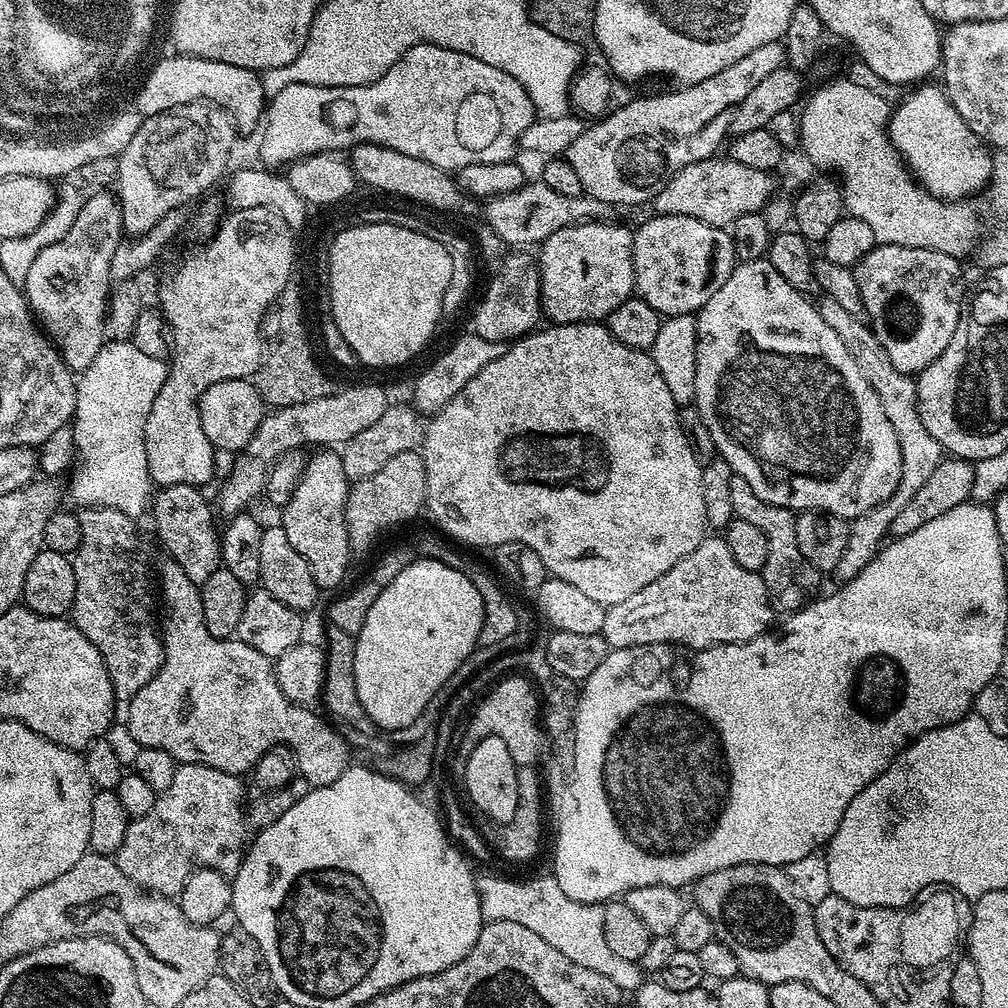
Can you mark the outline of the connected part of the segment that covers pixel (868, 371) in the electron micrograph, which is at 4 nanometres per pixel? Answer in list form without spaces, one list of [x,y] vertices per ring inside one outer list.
[[[825,294],[821,295],[819,299],[821,300],[818,300],[818,307],[822,314],[822,322],[826,322],[826,326],[830,326],[830,330],[834,330],[834,334],[838,334],[838,338],[842,338],[842,346],[846,346],[846,350],[850,350],[858,370],[862,370],[862,378],[866,378],[866,382],[872,387],[874,394],[878,394],[878,398],[882,402],[882,410],[886,414],[886,418],[890,418],[890,426],[894,426],[894,434],[898,438],[900,447],[900,481],[894,494],[884,503],[866,510],[849,523],[848,537],[843,550],[840,551],[834,573],[834,579],[837,580],[835,583],[843,586],[851,582],[880,551],[882,543],[892,531],[892,523],[894,518],[898,518],[902,506],[906,506],[906,502],[910,502],[910,498],[914,498],[914,494],[918,494],[919,488],[926,483],[926,478],[930,478],[934,466],[940,464],[942,449],[938,438],[933,438],[930,430],[926,430],[926,426],[922,426],[922,418],[918,414],[916,405],[915,379],[909,373],[900,372],[894,366],[894,362],[890,362],[890,356],[886,354],[882,342],[878,342],[871,327],[859,315],[850,313],[845,307],[841,307],[841,304],[834,298]]]

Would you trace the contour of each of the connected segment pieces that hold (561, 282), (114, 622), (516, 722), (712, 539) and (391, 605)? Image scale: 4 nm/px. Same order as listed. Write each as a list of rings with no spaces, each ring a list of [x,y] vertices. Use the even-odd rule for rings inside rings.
[[[585,222],[571,224],[568,228],[550,234],[550,238],[539,245],[538,267],[540,269],[540,307],[552,324],[582,324],[600,322],[622,302],[630,299],[634,292],[636,275],[632,273],[633,229],[623,228],[617,222]]]
[[[88,506],[79,513],[79,518],[82,538],[78,550],[70,557],[76,583],[70,620],[102,656],[117,701],[127,702],[150,680],[162,659],[162,640],[157,629],[156,632],[152,629],[154,580],[148,577],[148,564],[140,553],[133,517],[113,508]]]
[[[512,674],[501,679],[504,680],[501,684],[493,683],[487,695],[471,709],[472,717],[470,712],[464,740],[465,745],[471,746],[487,736],[502,738],[502,743],[506,745],[506,750],[510,750],[510,758],[516,765],[532,766],[542,756],[542,708],[538,703],[538,692],[533,681],[528,678],[519,680],[516,676],[519,675]]]
[[[708,534],[704,541],[694,546],[694,550],[690,550],[690,554],[686,554],[686,558],[666,570],[662,578],[650,582],[650,586],[642,586],[642,590],[638,590],[638,594],[631,598],[607,605],[602,635],[612,650],[640,648],[644,644],[670,644],[683,646],[688,650],[699,650],[715,648],[718,644],[745,644],[748,640],[765,635],[769,631],[768,623],[772,618],[774,619],[774,611],[761,573],[738,566],[738,561],[734,554],[730,554],[730,546],[726,546],[723,535]]]
[[[431,558],[408,562],[401,573],[375,595],[376,601],[370,606],[365,624],[355,637],[356,700],[373,725],[376,723],[392,732],[399,728],[408,730],[424,712],[430,698],[441,695],[440,687],[455,672],[461,671],[464,660],[478,647],[484,625],[484,604],[470,577]]]

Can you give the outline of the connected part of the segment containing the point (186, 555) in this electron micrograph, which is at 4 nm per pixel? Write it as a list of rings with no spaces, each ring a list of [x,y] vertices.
[[[166,484],[159,489],[156,501],[152,504],[152,524],[156,527],[156,536],[160,539],[160,544],[164,547],[164,556],[173,560],[186,574],[186,578],[194,585],[201,585],[214,574],[216,569],[221,567],[222,557],[220,554],[220,536],[218,526],[212,522],[212,512],[208,509],[208,504],[204,501],[204,496],[199,487],[195,484]]]

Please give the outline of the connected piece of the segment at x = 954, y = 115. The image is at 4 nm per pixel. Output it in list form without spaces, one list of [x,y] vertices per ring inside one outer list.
[[[943,87],[919,88],[914,90],[917,92],[912,93],[908,98],[906,96],[895,105],[888,122],[888,135],[891,136],[892,145],[896,147],[897,152],[904,157],[905,165],[910,169],[913,177],[932,195],[945,200],[959,201],[961,198],[968,198],[971,192],[976,192],[979,188],[985,189],[992,179],[993,157],[990,152],[988,156],[989,149],[982,143],[981,137],[977,136],[958,114],[958,110]]]

